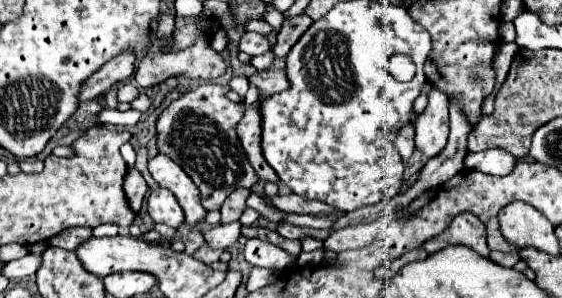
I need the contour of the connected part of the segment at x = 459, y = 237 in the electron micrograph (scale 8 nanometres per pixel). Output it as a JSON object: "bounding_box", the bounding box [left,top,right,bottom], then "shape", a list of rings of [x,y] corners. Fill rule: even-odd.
{"bounding_box":[422,211,490,257],"shape":[[[468,211],[456,215],[456,219],[448,225],[444,233],[436,235],[436,239],[428,239],[422,247],[428,253],[436,253],[448,245],[466,245],[478,251],[482,257],[490,255],[490,249],[486,245],[486,227],[476,215]]]}

